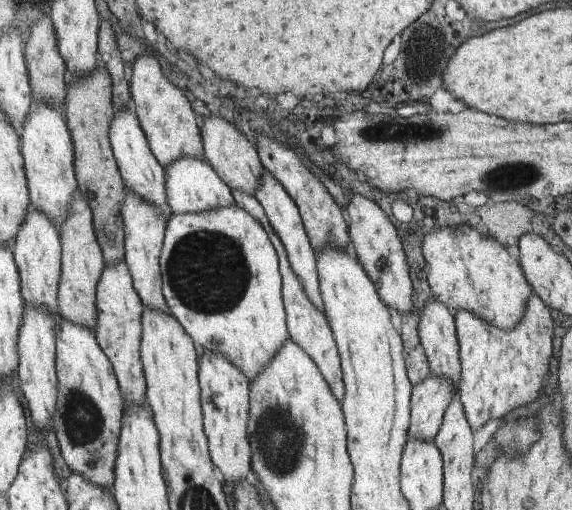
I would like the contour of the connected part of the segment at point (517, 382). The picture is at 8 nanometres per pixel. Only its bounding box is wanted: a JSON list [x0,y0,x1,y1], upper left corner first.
[454,293,553,431]

